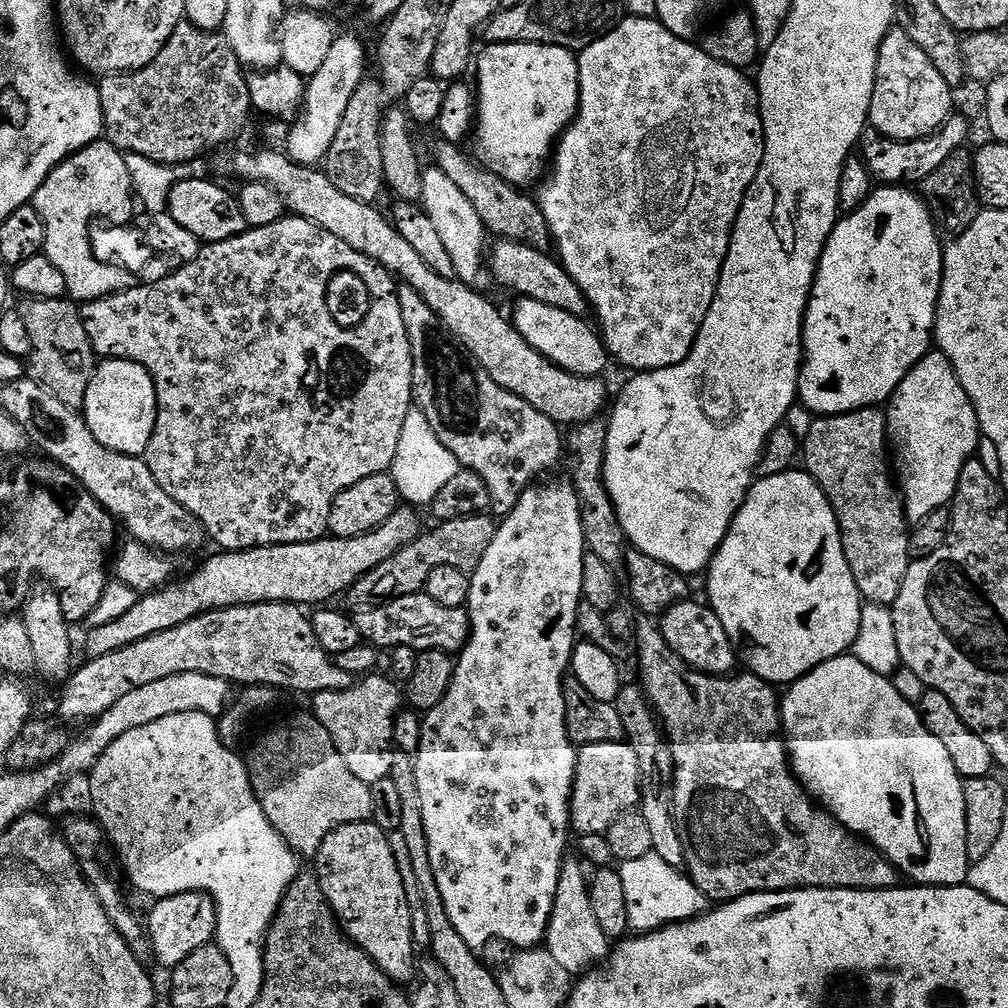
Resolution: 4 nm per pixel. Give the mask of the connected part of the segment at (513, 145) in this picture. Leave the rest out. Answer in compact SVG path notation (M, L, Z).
M493 44L487 45L484 53L479 53L474 64L476 72L476 84L474 83L474 139L471 141L471 151L477 164L481 164L486 170L498 174L506 182L515 184L517 188L524 190L532 184L540 175L547 173L550 168L550 157L554 152L554 145L564 135L569 124L576 118L576 111L580 105L580 62L577 53L570 48L554 46L553 44Z

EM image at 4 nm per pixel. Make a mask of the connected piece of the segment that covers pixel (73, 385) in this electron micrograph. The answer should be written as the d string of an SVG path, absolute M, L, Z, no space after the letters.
M28 298L23 303L24 305L19 305L18 311L22 322L26 322L26 331L30 334L30 342L32 343L30 368L31 371L32 368L36 371L33 372L35 379L39 380L40 385L46 390L50 390L50 394L54 394L54 398L58 398L58 402L66 402L68 408L83 409L86 390L90 390L90 378L94 378L96 373L98 357L92 348L90 334L86 334L86 326L80 317L80 308L68 298L62 300Z

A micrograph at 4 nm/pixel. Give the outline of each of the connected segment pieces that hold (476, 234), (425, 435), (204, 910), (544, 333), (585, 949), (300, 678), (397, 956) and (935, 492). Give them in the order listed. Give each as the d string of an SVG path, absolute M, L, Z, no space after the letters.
M428 166L424 169L419 203L426 210L430 222L434 222L438 235L442 237L450 259L454 262L456 279L462 281L463 284L472 285L477 290L487 289L487 284L490 284L490 273L486 267L486 244L484 248L486 233L482 218L478 218L478 210L474 210L474 206L470 206L470 201L462 195L462 190L458 190L458 186L454 186L454 182L450 182L450 178L446 178L446 174L442 174L442 170L435 166Z
M413 406L410 414L406 414L406 423L402 426L402 438L398 442L398 454L394 458L390 475L398 486L401 501L412 506L431 505L432 500L442 491L442 486L454 478L454 474L462 471L458 458L442 442L438 442L438 434L426 422L426 414Z
M187 892L173 896L161 896L146 916L146 936L152 939L152 952L165 970L171 970L186 962L194 950L213 943L216 935L216 904L207 892Z
M517 299L514 323L518 334L526 338L538 354L542 354L550 362L554 362L562 370L579 376L600 376L603 368L610 364L610 357L604 341L597 329L587 319L566 314L566 310L558 310L554 306L546 306L542 302Z
M565 859L558 878L554 910L548 923L546 951L573 974L584 974L603 965L610 955L608 936L602 934L602 926L598 926L594 909L590 906L589 883L589 877L582 874L580 860Z
M239 604L237 608L217 608L214 612L204 612L190 622L162 634L154 634L142 642L134 642L114 654L102 654L91 657L75 669L68 678L64 693L60 696L60 716L69 725L79 720L95 722L118 698L146 686L150 682L159 682L162 678L171 678L174 674L206 674L214 678L227 680L233 686L263 686L273 690L289 688L292 692L329 692L351 688L354 677L346 670L338 670L333 657L318 642L309 613L299 604Z
M371 819L342 825L326 835L321 848L314 857L314 874L320 880L322 894L326 894L336 921L345 936L357 944L397 985L407 985L407 980L417 975L418 946L412 937L410 902L406 902L406 886L402 886L402 874L398 874L398 862L394 862L394 850L390 850L389 833L383 832Z
M933 350L902 378L898 390L887 401L886 419L898 491L904 501L908 523L915 526L922 518L934 514L934 510L951 505L962 466L977 455L982 437L978 414L966 390L962 390L962 382L958 382L950 358Z

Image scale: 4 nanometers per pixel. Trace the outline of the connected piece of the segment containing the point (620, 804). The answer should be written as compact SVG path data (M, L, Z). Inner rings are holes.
M621 742L585 744L576 753L576 780L572 783L572 827L577 837L603 836L610 826L640 802L640 771L634 750Z

